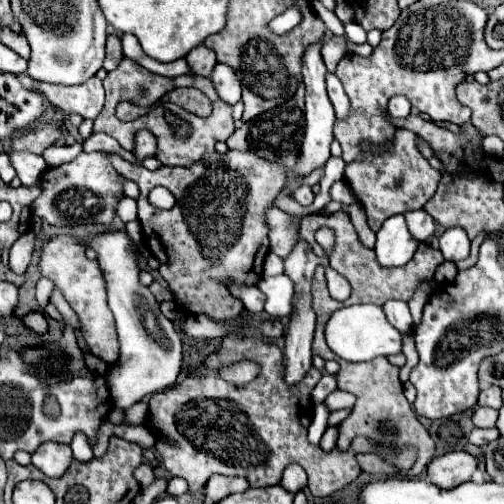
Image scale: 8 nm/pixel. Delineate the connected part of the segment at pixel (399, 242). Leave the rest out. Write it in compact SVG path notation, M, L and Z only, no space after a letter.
M389 217L377 233L375 253L383 267L403 267L415 255L419 241L409 233L405 217Z

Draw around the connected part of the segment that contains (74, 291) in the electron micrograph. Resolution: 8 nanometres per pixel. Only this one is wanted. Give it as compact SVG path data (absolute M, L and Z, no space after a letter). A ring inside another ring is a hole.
M55 237L45 243L39 269L43 277L49 277L55 283L55 287L63 291L67 303L77 313L85 339L91 337L91 353L103 359L105 363L115 363L119 359L119 341L117 341L115 321L107 305L107 291L105 291L103 275L101 275L97 261L87 259L83 249L85 249L83 243L73 237Z

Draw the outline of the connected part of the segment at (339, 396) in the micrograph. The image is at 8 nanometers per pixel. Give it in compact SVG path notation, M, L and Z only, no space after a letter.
M335 389L327 399L325 403L329 405L331 411L337 411L337 409L347 409L347 407L353 407L355 405L355 395L347 393L347 391L341 391L341 389Z

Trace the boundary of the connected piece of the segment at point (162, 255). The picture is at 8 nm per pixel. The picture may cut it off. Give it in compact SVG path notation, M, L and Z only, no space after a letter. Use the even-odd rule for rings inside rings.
M213 151L203 155L203 159L199 159L199 163L193 163L191 167L161 167L157 171L149 171L145 167L133 165L123 157L119 157L117 153L111 153L111 163L115 165L115 171L119 175L139 185L141 195L137 197L137 211L139 211L139 221L145 235L143 243L145 247L149 247L153 257L159 259L161 263L159 275L167 281L169 289L177 295L181 307L187 313L203 313L215 321L231 321L239 317L243 307L227 291L223 281L235 279L237 283L249 285L261 279L265 255L269 253L269 237L267 237L269 225L265 219L265 211L273 207L273 201L277 199L281 187L285 185L287 169L243 151L227 151L225 155L219 155ZM157 185L173 193L175 197L173 209L163 211L149 205L147 195Z

